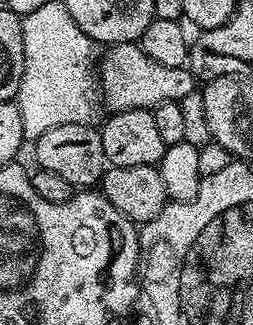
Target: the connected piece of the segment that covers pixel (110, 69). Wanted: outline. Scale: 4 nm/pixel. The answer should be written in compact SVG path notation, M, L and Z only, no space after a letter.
M135 42L111 46L100 59L100 95L109 112L153 109L164 101L182 100L197 88L197 80L187 66L165 67L150 59Z

